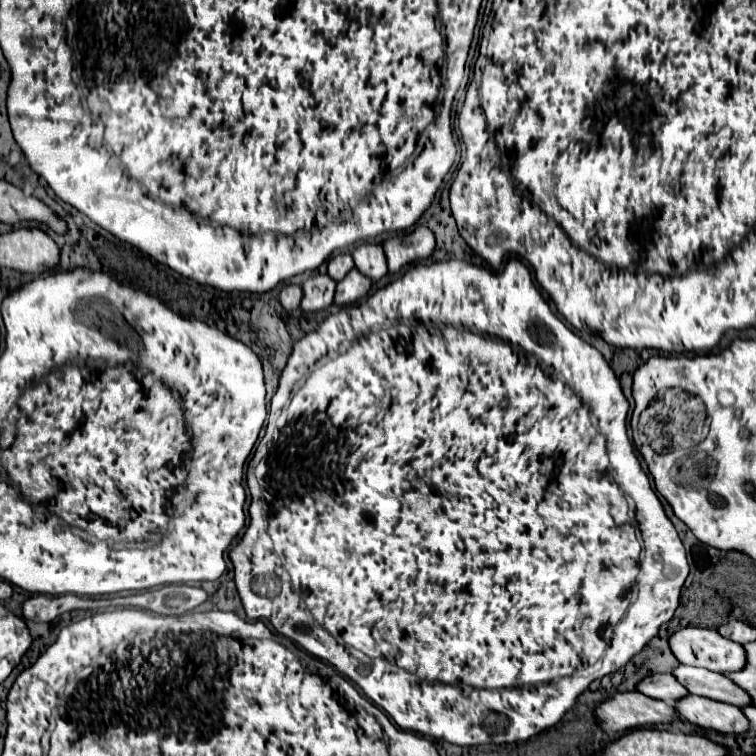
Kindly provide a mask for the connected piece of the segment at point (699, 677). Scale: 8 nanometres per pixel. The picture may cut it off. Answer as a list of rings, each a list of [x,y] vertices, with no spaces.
[[[677,666],[671,674],[687,688],[689,694],[735,704],[741,708],[749,706],[749,702],[745,702],[745,694],[741,694],[741,690],[737,690],[737,686],[733,686],[733,682],[729,682],[729,678],[723,674],[693,666]]]

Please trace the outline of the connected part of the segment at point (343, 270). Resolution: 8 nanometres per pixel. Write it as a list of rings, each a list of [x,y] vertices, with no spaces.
[[[339,254],[339,256],[335,256],[335,258],[329,260],[329,264],[327,264],[327,274],[329,274],[335,282],[339,282],[341,278],[345,278],[345,274],[347,274],[351,268],[353,268],[353,258],[351,258],[351,254]]]

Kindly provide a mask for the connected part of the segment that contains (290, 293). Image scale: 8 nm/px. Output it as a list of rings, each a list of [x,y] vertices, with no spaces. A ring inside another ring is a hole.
[[[287,284],[281,288],[279,292],[279,302],[285,310],[295,310],[299,308],[299,302],[301,302],[301,288],[295,286],[295,284]]]

